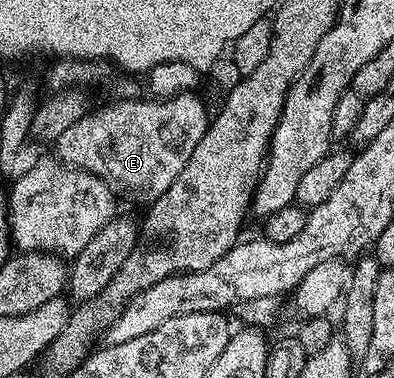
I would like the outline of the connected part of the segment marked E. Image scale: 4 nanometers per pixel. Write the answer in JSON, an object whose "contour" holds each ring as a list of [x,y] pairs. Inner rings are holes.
{"contour":[[[182,92],[166,99],[137,98],[133,100],[113,101],[112,105],[94,113],[85,113],[62,135],[55,140],[55,155],[75,169],[86,170],[104,180],[115,195],[128,196],[144,201],[144,204],[154,202],[164,194],[175,182],[196,145],[203,139],[204,132],[210,123],[210,112],[207,112],[203,102],[194,92]]]}

